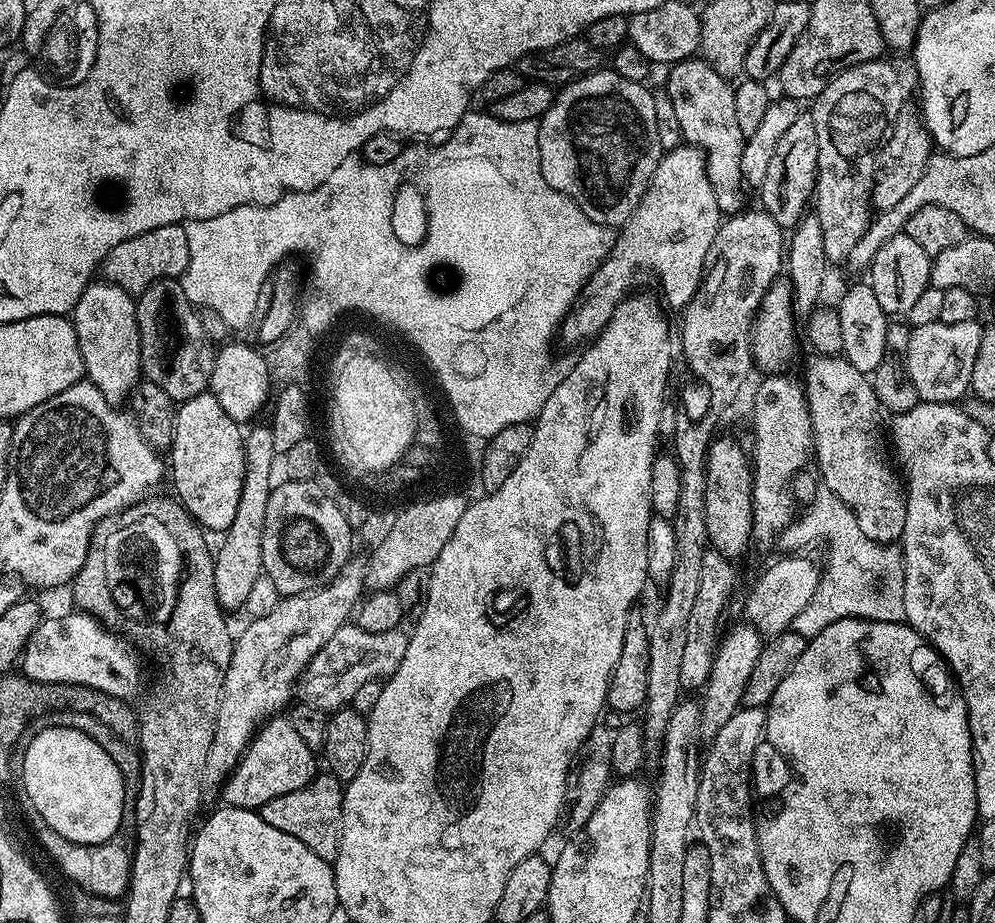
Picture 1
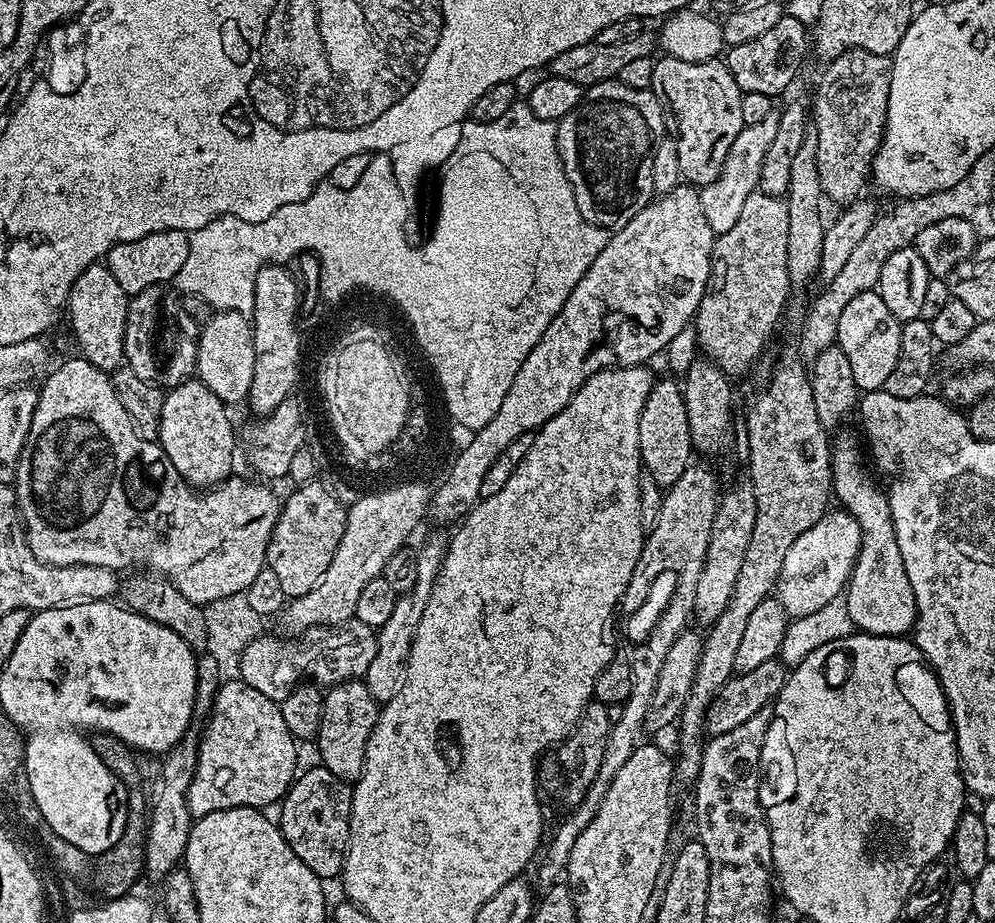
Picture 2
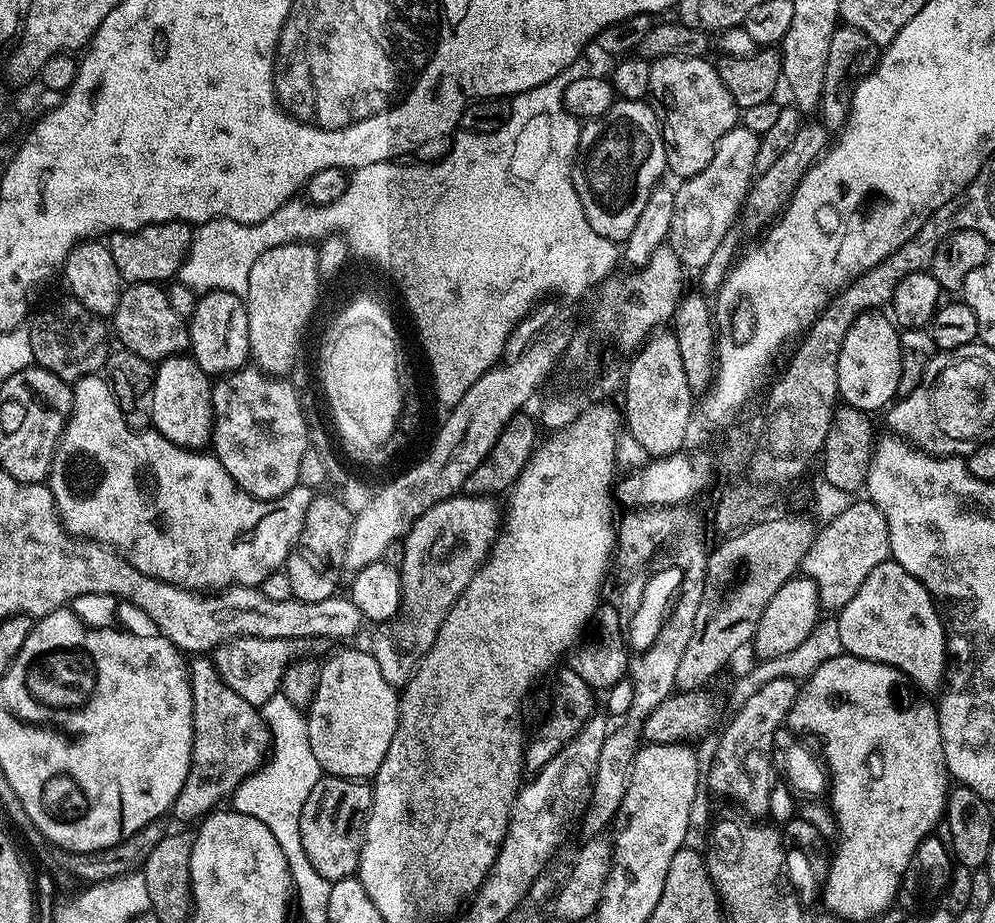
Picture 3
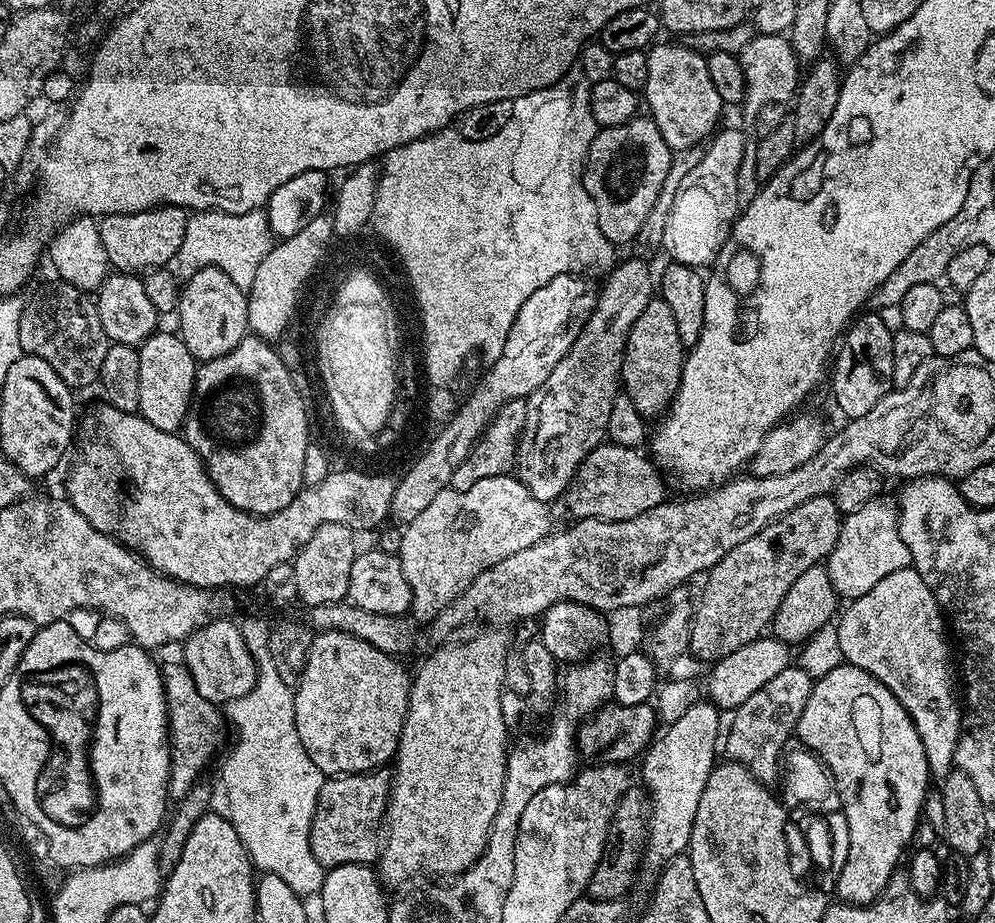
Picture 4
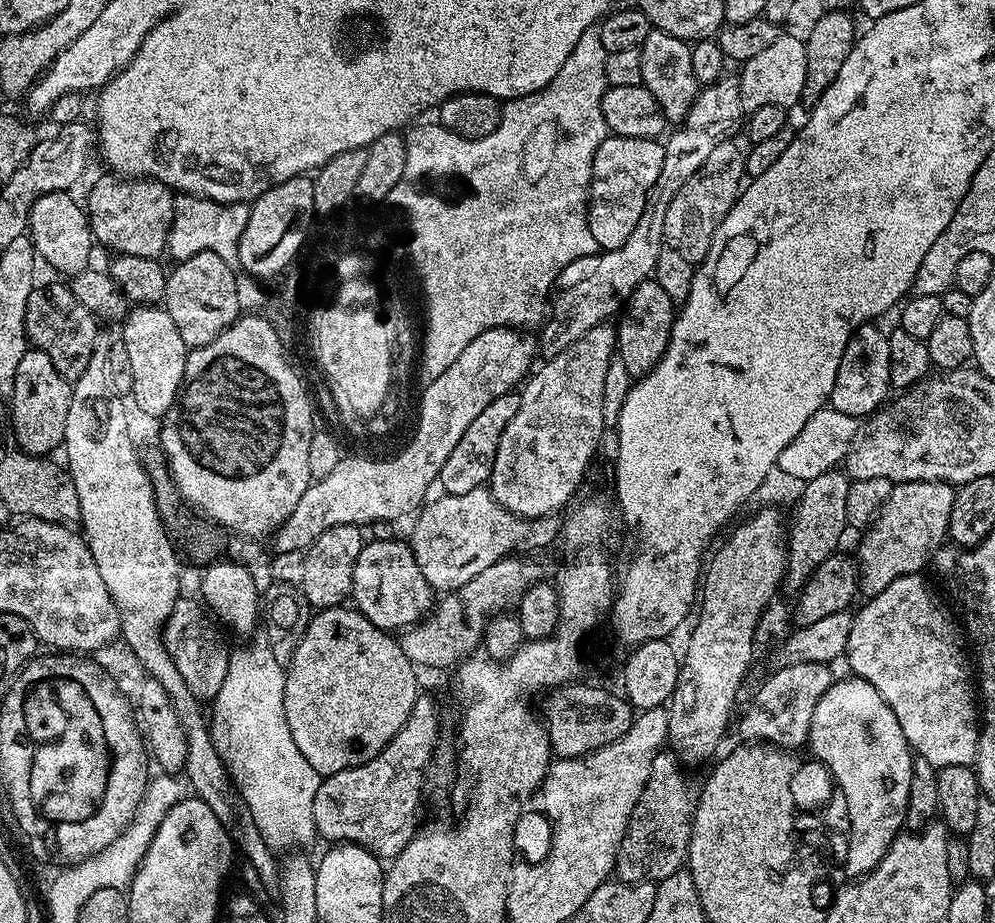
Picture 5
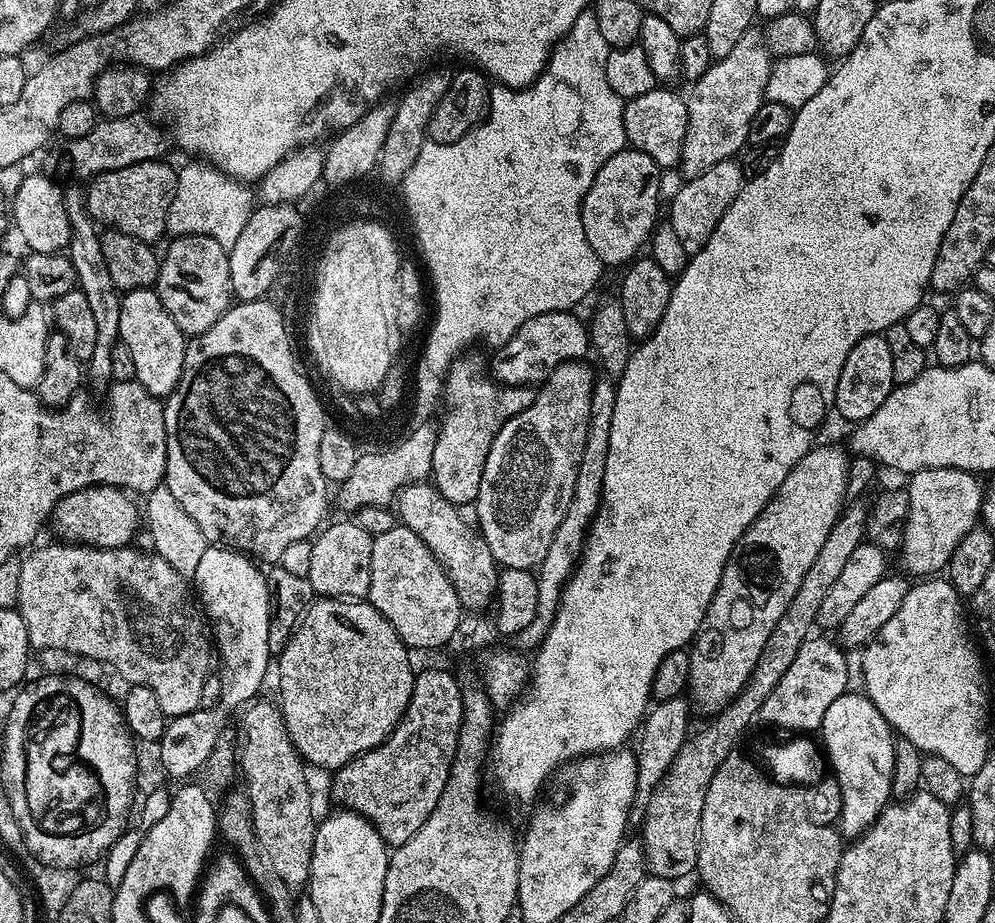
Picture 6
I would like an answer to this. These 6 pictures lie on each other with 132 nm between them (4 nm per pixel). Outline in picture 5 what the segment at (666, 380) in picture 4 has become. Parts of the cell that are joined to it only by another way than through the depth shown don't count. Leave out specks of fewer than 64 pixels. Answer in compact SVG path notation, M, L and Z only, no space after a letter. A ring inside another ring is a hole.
M654 278L644 280L633 290L628 303L622 309L616 330L618 359L622 366L626 366L631 376L639 378L646 375L660 361L668 349L672 337L672 324L677 315L677 305L672 303L670 294L666 294L666 290L662 290L662 286L658 286Z

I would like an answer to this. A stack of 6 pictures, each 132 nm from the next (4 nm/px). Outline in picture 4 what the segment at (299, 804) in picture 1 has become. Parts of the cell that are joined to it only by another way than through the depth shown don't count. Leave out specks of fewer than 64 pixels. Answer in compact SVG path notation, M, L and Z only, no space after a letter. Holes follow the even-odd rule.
M387 771L356 772L352 776L325 779L317 796L310 826L310 850L323 868L347 864L375 865L382 851L382 825L388 810L392 777Z

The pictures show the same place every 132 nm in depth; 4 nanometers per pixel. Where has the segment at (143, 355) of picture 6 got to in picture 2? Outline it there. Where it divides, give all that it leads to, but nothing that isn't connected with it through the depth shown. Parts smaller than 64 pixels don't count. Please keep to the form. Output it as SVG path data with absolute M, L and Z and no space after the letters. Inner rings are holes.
M196 378L185 380L165 395L158 443L166 458L174 462L174 470L197 490L215 488L233 475L236 432L228 412L225 404Z

